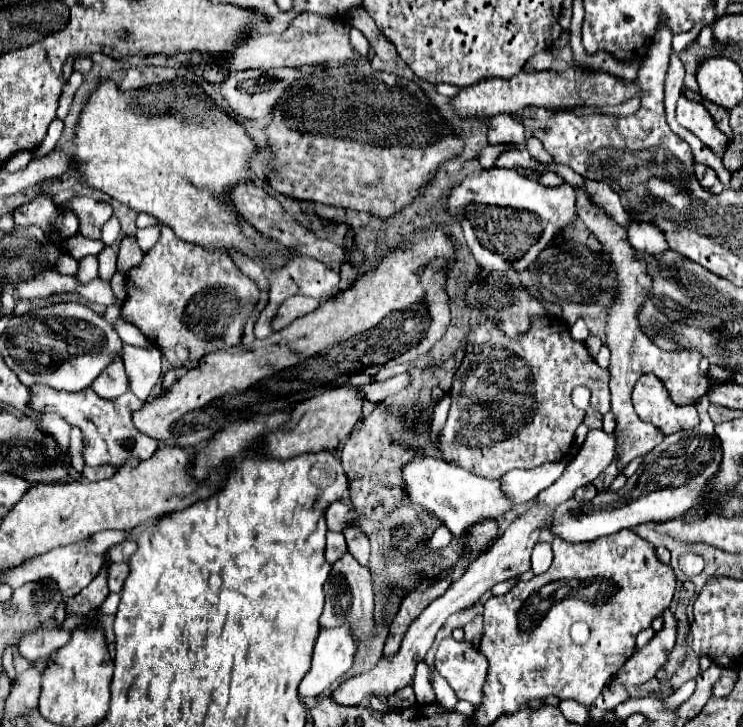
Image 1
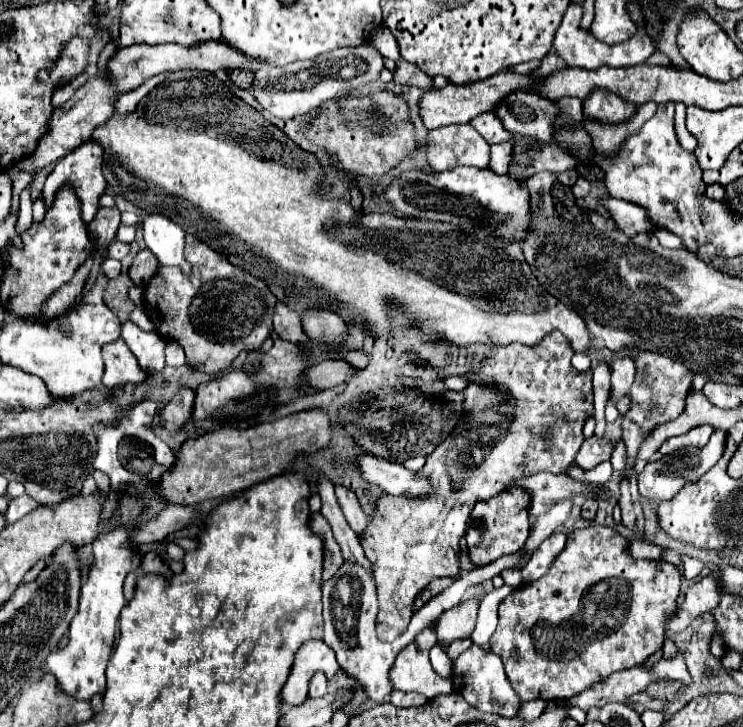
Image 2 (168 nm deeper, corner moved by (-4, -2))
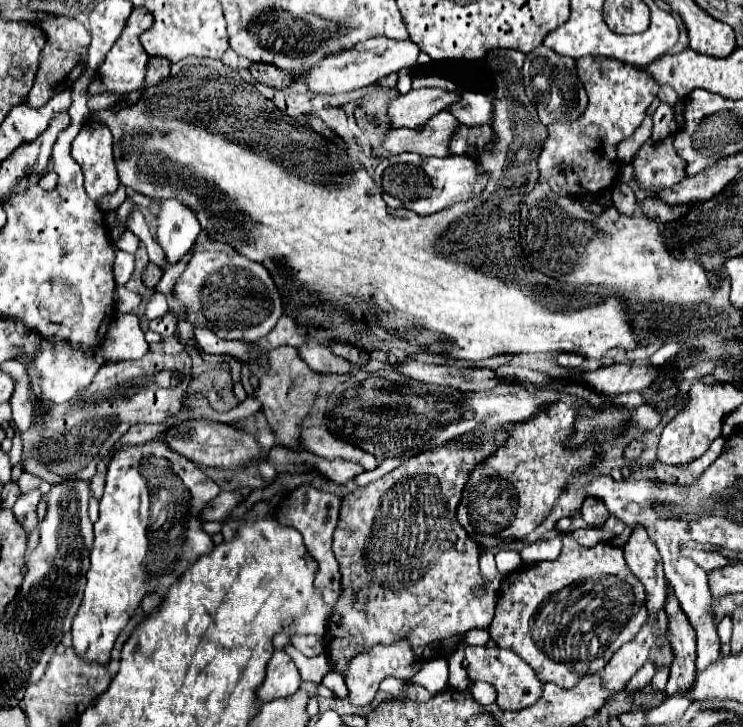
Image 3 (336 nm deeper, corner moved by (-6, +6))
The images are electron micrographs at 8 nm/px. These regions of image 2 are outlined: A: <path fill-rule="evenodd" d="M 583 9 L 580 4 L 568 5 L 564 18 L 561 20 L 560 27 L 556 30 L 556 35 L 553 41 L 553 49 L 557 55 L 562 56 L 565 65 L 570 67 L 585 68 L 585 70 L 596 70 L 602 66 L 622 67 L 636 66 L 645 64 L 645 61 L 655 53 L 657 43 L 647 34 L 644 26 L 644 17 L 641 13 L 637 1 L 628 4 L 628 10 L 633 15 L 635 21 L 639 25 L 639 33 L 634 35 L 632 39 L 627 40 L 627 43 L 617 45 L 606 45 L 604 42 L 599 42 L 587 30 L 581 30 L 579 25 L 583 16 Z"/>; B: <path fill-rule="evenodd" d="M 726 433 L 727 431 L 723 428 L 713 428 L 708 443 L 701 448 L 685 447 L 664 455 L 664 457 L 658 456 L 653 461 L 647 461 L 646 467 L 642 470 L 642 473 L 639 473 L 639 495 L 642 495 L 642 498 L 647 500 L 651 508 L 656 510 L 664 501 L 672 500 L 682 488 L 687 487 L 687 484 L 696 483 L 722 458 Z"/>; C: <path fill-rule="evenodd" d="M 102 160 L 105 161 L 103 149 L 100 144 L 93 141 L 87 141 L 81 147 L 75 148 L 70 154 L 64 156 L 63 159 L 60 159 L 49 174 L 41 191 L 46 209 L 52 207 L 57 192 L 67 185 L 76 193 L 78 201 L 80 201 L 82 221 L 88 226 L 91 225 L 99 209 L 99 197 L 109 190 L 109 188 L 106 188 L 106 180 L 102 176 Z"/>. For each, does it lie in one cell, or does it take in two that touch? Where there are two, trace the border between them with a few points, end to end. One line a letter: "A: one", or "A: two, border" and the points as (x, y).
A: one
B: one
C: one

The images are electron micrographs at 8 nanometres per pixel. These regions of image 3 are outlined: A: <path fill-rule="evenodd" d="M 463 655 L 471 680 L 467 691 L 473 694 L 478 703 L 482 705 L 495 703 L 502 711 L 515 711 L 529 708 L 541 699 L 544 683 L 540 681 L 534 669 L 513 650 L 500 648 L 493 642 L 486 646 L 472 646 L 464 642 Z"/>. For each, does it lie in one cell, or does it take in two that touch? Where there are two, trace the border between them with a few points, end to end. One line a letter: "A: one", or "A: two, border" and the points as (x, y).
A: two, border (471, 681), (487, 681), (496, 692), (495, 702)

